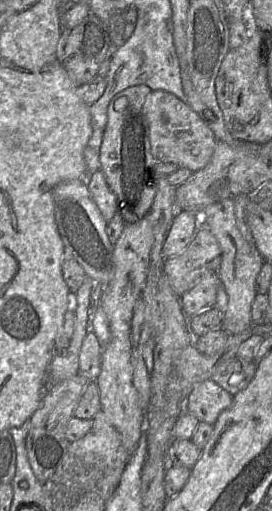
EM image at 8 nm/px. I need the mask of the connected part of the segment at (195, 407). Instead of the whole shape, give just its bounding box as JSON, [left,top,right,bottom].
[184,379,233,425]

